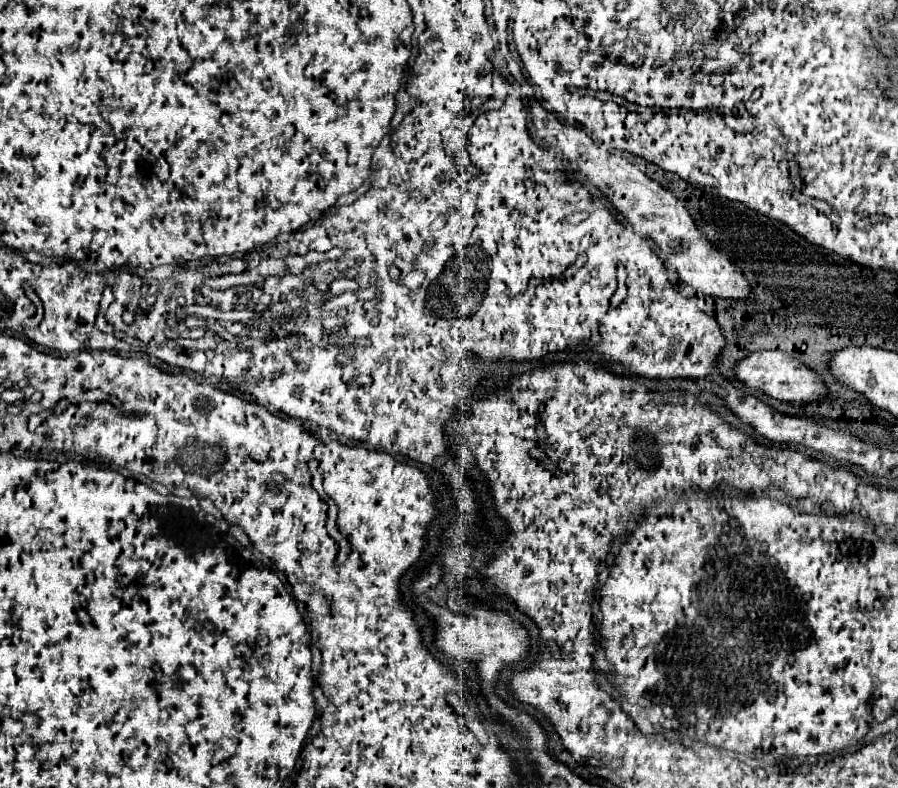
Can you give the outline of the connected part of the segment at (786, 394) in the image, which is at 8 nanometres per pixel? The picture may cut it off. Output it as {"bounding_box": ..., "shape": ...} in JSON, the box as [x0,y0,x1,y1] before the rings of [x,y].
{"bounding_box":[734,351,826,403],"shape":[[[756,351],[746,355],[744,359],[734,363],[734,375],[736,375],[736,381],[744,383],[746,387],[754,391],[762,391],[764,395],[770,395],[778,401],[804,403],[804,401],[816,401],[826,397],[824,383],[806,365],[794,359],[792,355],[780,353],[780,351]]]}

